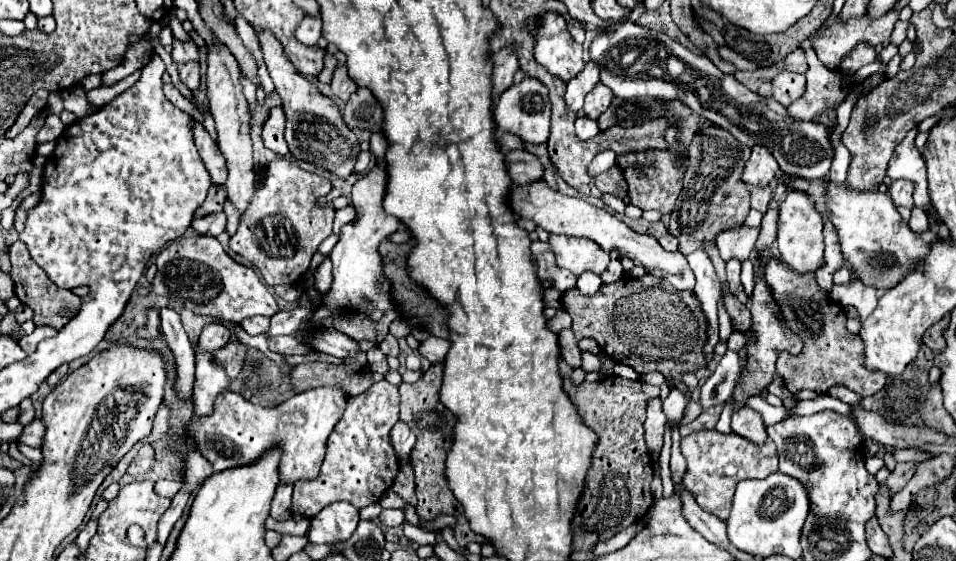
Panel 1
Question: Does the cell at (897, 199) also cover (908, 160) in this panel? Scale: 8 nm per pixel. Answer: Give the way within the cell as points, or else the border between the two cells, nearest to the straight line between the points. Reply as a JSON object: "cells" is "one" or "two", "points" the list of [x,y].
{"cells":"two","points":[[892,181],[905,179],[910,180],[915,185],[915,190],[913,192],[913,202],[915,207]]}

